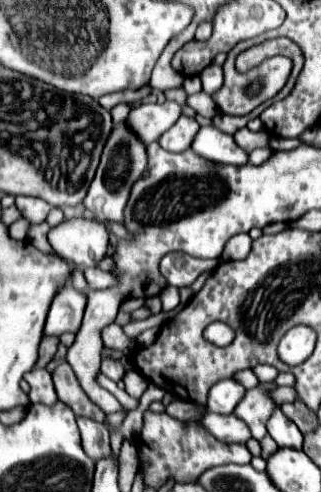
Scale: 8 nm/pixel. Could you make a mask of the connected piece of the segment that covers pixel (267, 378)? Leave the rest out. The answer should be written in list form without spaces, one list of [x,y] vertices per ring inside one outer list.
[[[259,364],[253,368],[253,371],[260,383],[273,382],[279,374],[276,368],[267,364]]]

